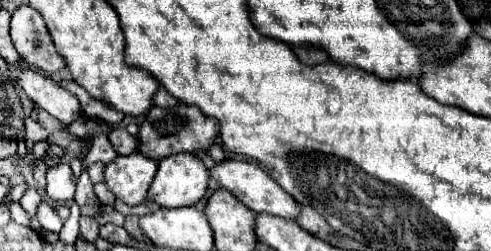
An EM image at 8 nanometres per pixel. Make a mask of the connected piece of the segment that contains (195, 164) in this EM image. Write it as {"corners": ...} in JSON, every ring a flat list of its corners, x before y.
{"corners":[[175,154,159,160,149,198,165,208,195,206,209,188,205,164,197,154]]}

